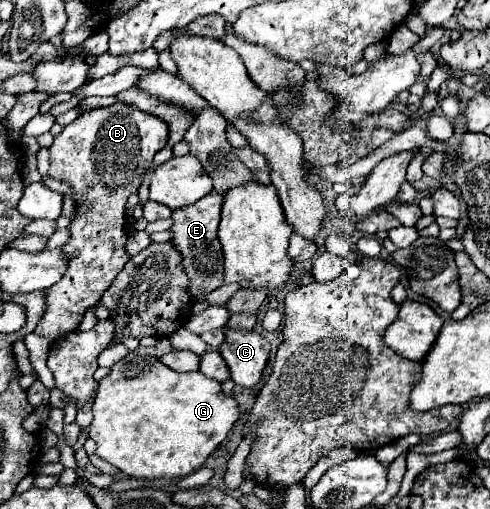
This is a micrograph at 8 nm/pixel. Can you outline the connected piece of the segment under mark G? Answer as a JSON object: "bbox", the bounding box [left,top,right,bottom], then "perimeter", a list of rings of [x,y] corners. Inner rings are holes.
{"bbox":[89,352,239,480],"perimeter":[[[129,352],[121,362],[117,362],[113,368],[111,368],[111,374],[107,378],[101,380],[101,386],[99,386],[99,392],[97,392],[97,400],[93,404],[93,422],[91,422],[91,430],[89,430],[89,436],[95,440],[97,444],[97,456],[113,466],[117,466],[123,474],[131,476],[131,478],[145,478],[145,480],[155,480],[155,478],[181,478],[181,476],[187,476],[191,472],[195,472],[207,458],[209,454],[227,438],[231,426],[237,422],[239,418],[239,404],[233,396],[227,396],[223,394],[221,390],[221,384],[215,382],[213,378],[207,378],[203,376],[201,372],[189,372],[189,374],[179,374],[179,372],[173,372],[169,370],[167,366],[163,366],[159,362],[159,358],[153,358],[153,356],[137,356],[133,352]]]}

